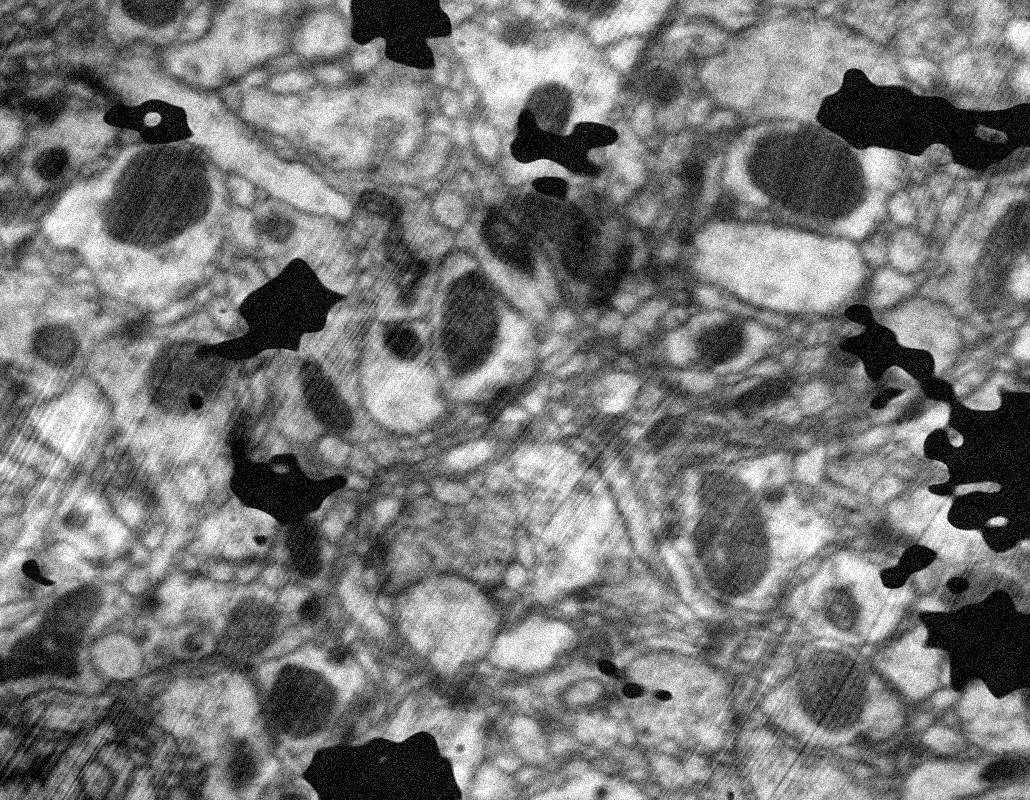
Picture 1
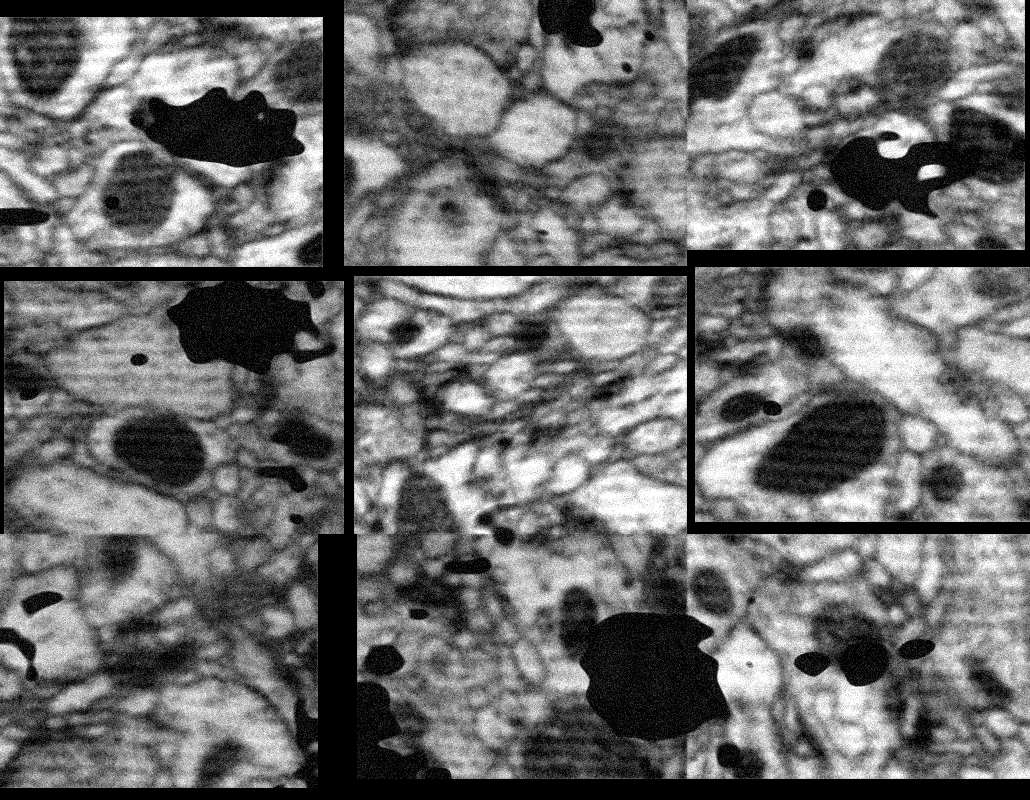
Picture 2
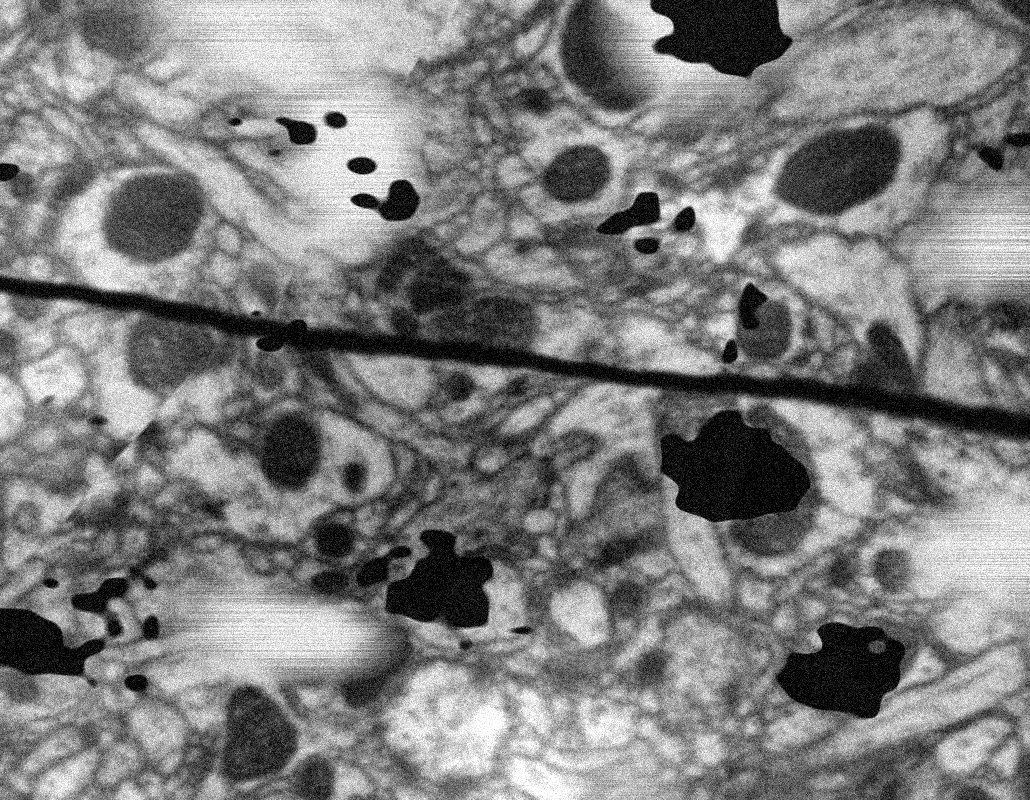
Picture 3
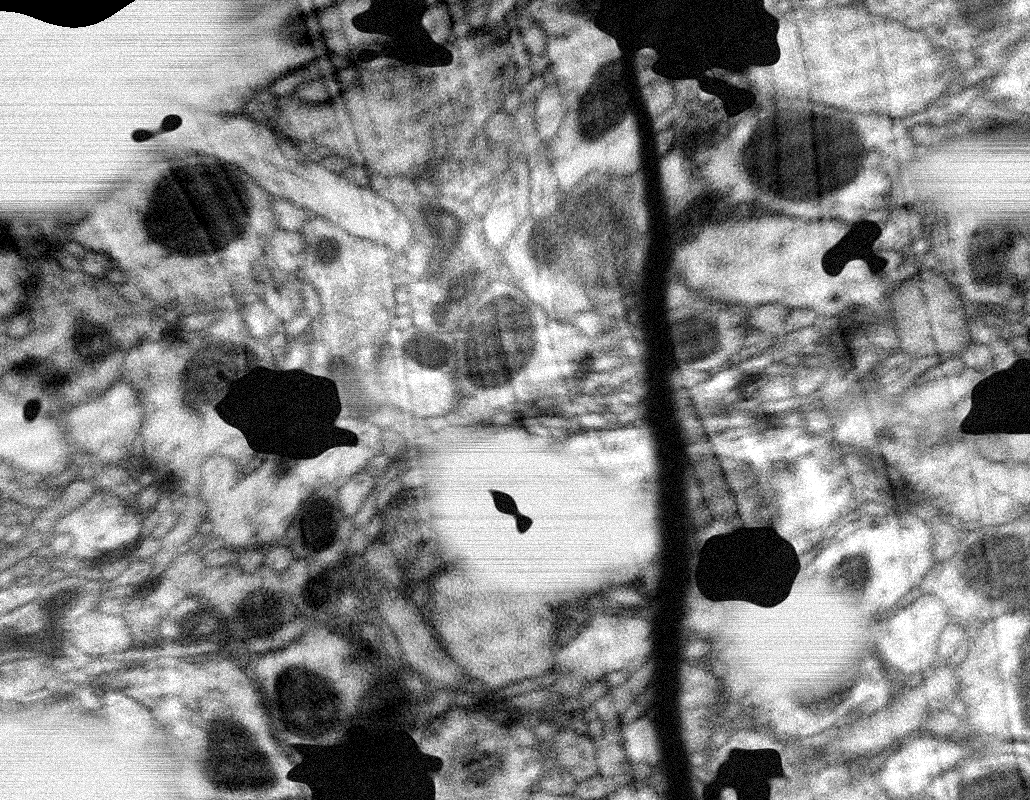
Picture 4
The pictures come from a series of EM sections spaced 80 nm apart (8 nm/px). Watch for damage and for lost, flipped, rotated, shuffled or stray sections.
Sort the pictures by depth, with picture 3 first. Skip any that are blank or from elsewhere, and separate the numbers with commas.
3, 4, 1, 2

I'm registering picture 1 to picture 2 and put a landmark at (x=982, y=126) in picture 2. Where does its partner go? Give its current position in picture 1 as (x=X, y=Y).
(x=303, y=684)

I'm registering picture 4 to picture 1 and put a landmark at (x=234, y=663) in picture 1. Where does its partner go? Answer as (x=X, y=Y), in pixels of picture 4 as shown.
(x=229, y=652)

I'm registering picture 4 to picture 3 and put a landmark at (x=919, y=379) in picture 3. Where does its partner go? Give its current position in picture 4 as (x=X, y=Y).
(x=903, y=332)

